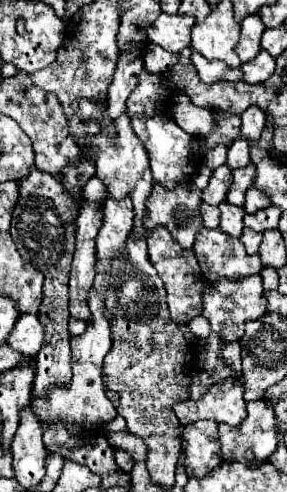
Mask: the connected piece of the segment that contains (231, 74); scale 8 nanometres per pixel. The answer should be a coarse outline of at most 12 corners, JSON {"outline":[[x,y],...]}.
{"outline":[[194,48],[190,62],[204,84],[242,80],[238,68],[206,60]]}

